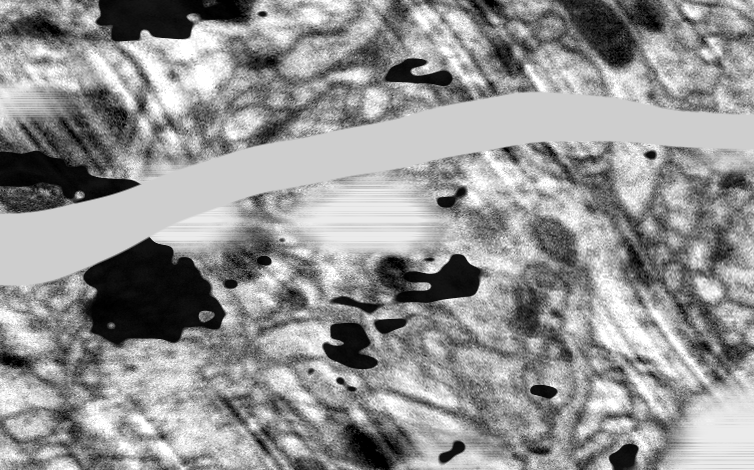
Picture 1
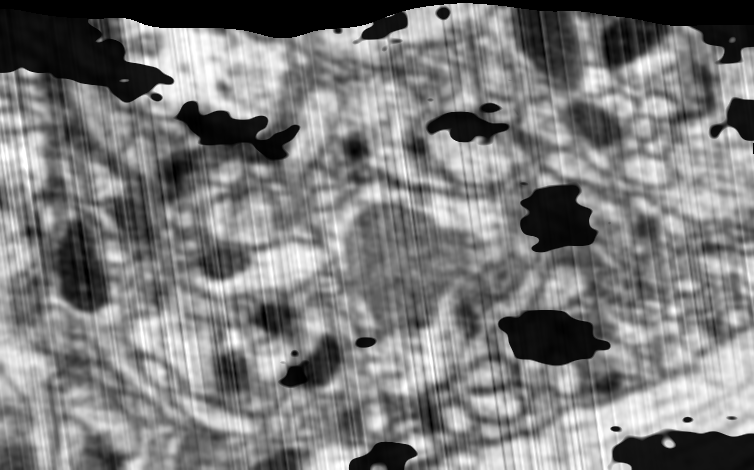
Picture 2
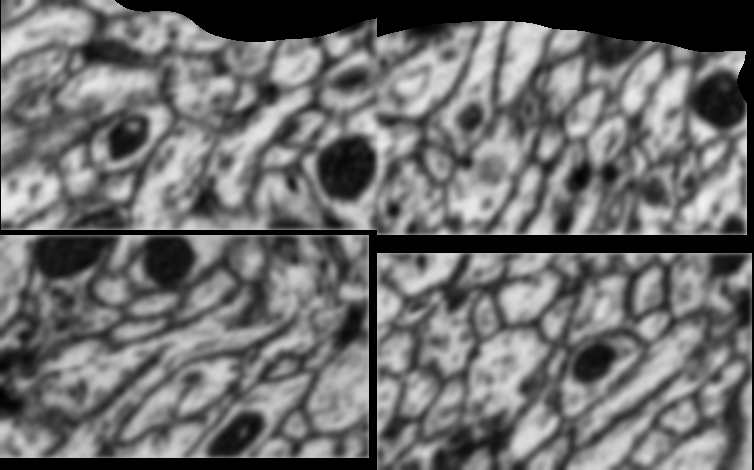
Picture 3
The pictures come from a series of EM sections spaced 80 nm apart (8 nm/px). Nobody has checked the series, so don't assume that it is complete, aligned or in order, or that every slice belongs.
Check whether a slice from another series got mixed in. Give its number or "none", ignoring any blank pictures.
3

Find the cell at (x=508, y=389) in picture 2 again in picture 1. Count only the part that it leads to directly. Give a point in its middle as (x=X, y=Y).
(x=606, y=397)

